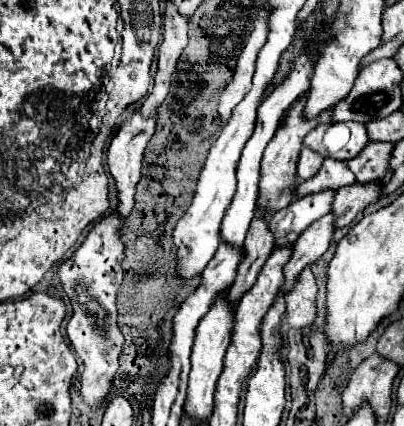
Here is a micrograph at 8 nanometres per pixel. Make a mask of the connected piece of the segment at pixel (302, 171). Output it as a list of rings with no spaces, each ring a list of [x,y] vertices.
[[[303,147],[301,155],[299,155],[299,163],[297,163],[297,175],[299,175],[303,181],[315,177],[315,173],[321,169],[323,159],[325,159],[325,157],[323,157],[321,153],[315,153],[311,147]]]

